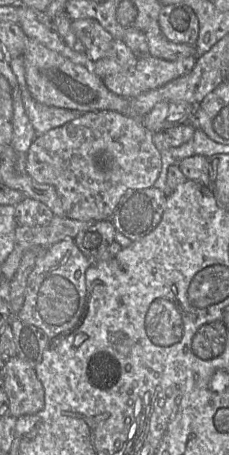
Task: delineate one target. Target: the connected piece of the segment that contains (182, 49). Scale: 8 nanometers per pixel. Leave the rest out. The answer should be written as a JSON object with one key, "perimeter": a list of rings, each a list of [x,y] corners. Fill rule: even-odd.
{"perimeter":[[[158,21],[152,22],[144,34],[150,55],[153,57],[167,61],[176,61],[189,56],[198,57],[195,46],[169,41],[161,32]]]}

